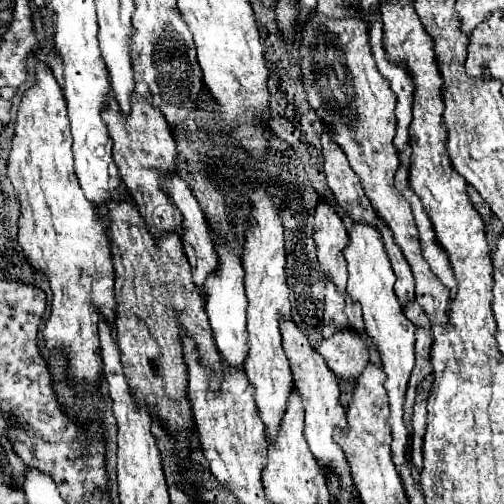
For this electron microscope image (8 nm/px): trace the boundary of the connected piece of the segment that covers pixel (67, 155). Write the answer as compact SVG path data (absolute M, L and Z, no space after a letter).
M36 65L36 85L30 87L20 103L16 133L12 139L12 153L8 163L8 177L20 199L20 221L18 221L18 243L26 253L26 259L36 273L46 275L54 293L52 315L46 321L44 341L46 349L62 347L70 355L70 377L80 385L96 385L100 381L100 343L98 343L98 321L102 315L114 321L114 267L110 255L110 243L104 235L104 223L96 219L94 205L82 195L78 177L74 173L72 161L72 135L66 115L66 101L62 97L60 85L56 83L48 65Z

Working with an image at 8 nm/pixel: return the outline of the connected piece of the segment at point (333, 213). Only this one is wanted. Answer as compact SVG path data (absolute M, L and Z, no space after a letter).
M318 201L314 217L314 241L318 249L320 269L332 277L338 291L346 293L346 259L344 247L348 245L348 233L340 213L328 201Z

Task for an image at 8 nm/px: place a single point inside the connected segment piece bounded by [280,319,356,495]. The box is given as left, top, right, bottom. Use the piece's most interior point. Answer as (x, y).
(318, 387)

